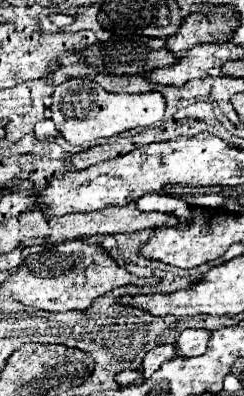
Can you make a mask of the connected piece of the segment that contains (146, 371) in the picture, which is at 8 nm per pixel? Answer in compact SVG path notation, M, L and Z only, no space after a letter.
M165 344L165 346L157 346L153 348L151 352L147 352L145 360L143 360L143 366L141 366L141 372L143 372L143 378L151 378L151 374L155 370L161 368L163 362L171 360L175 356L175 346L173 344Z

